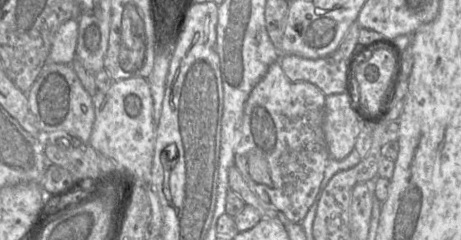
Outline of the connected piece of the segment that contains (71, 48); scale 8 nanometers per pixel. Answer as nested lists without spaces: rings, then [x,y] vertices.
[[[71,19],[62,23],[56,31],[47,63],[71,65],[76,58],[78,39],[78,20]]]

